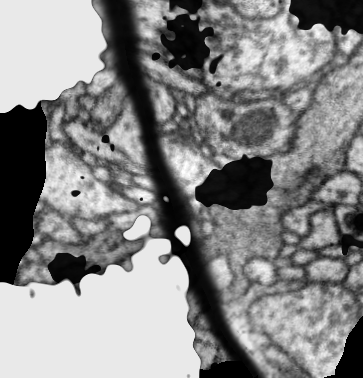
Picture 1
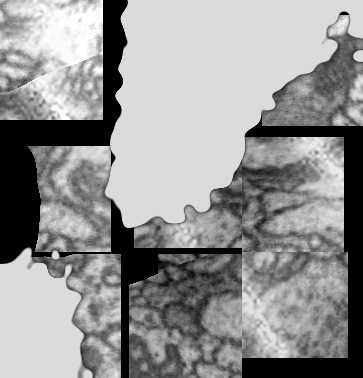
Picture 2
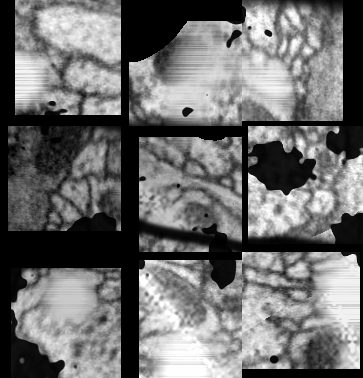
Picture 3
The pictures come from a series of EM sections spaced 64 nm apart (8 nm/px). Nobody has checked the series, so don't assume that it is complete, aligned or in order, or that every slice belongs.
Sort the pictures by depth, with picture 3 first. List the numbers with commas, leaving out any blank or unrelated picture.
3, 2, 1

